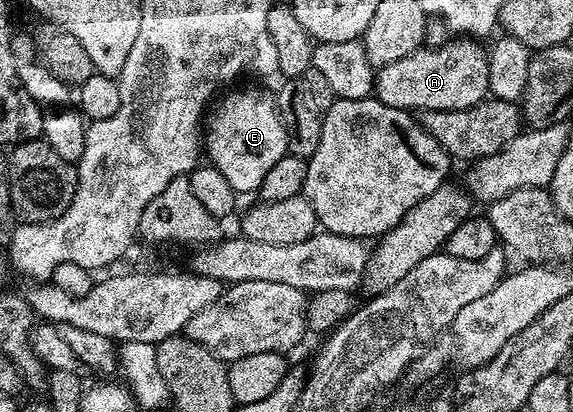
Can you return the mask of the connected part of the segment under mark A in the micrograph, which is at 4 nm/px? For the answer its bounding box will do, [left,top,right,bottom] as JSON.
[375,37,489,113]

